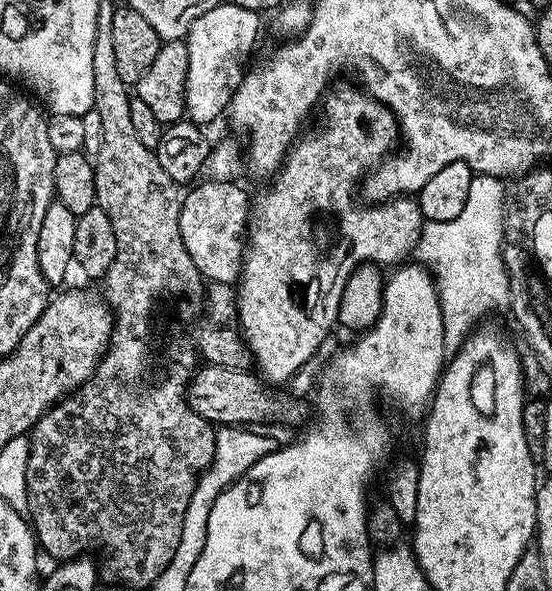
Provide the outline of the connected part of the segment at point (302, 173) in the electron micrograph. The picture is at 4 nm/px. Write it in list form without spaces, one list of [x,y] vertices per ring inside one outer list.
[[[340,86],[335,92],[331,92],[329,91],[325,95],[320,108],[320,111],[322,110],[322,124],[312,130],[307,129],[302,135],[298,136],[294,145],[287,150],[286,157],[283,158],[277,174],[273,175],[272,181],[269,183],[271,186],[267,190],[260,191],[258,195],[255,193],[252,198],[250,216],[244,235],[245,250],[242,272],[236,283],[236,305],[240,333],[249,353],[252,355],[252,362],[258,365],[258,368],[256,368],[257,373],[263,383],[266,384],[282,384],[278,382],[288,381],[321,348],[322,341],[330,334],[330,329],[339,325],[338,309],[340,308],[341,294],[344,292],[345,282],[349,280],[350,274],[359,265],[362,263],[383,264],[382,262],[401,263],[405,259],[402,257],[409,250],[411,253],[417,247],[418,238],[422,235],[424,219],[421,214],[421,208],[413,197],[399,196],[391,198],[389,202],[379,202],[377,204],[363,204],[356,197],[356,187],[365,177],[367,170],[373,169],[383,158],[389,155],[389,152],[393,149],[391,146],[394,140],[396,142],[399,137],[400,131],[394,113],[359,87],[355,86],[353,89],[350,86]]]

